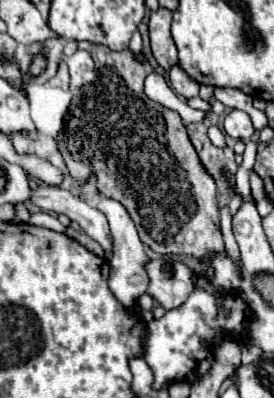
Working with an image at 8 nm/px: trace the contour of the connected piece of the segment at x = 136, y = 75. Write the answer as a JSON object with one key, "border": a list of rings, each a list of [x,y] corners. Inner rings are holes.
{"border":[[[93,45],[91,55],[97,79],[73,95],[63,129],[57,135],[57,147],[69,167],[69,175],[77,183],[85,183],[87,171],[95,171],[99,193],[125,205],[129,215],[133,215],[135,227],[141,231],[141,241],[159,255],[187,253],[209,257],[211,251],[223,251],[215,181],[203,167],[179,113],[151,101],[143,93],[143,81],[151,73],[151,65],[135,61],[129,51],[111,51],[105,45]]]}

